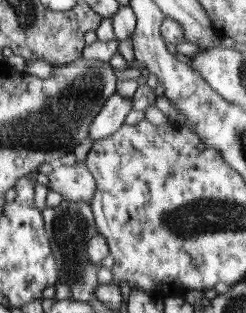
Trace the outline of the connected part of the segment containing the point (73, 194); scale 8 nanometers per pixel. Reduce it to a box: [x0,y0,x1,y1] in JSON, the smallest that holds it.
[48,163,96,204]

